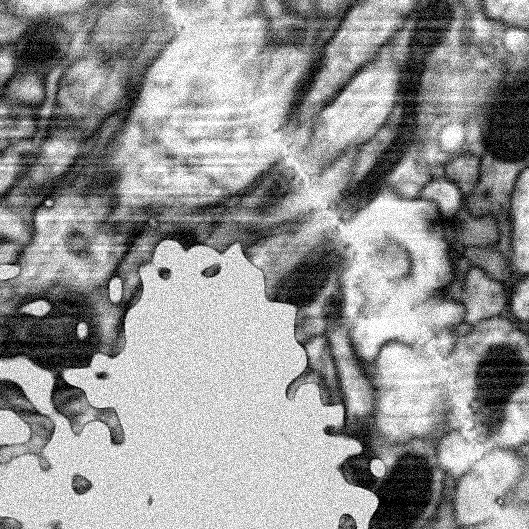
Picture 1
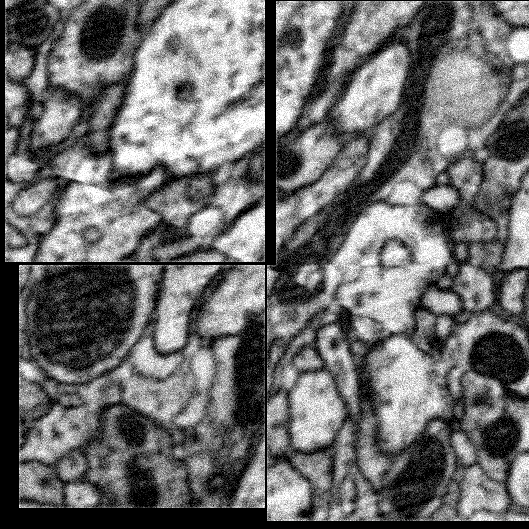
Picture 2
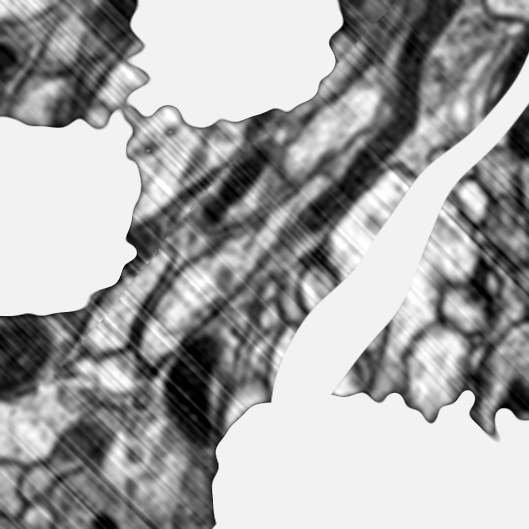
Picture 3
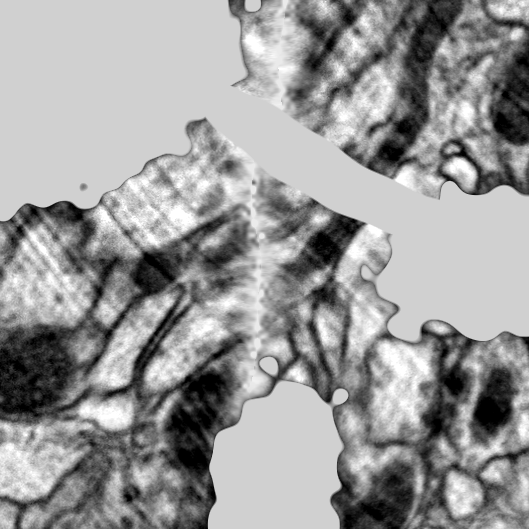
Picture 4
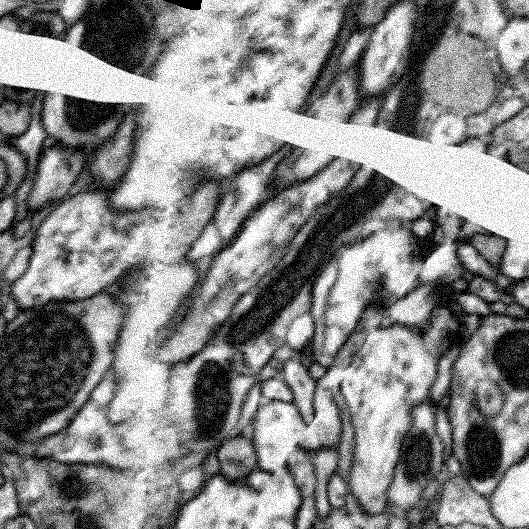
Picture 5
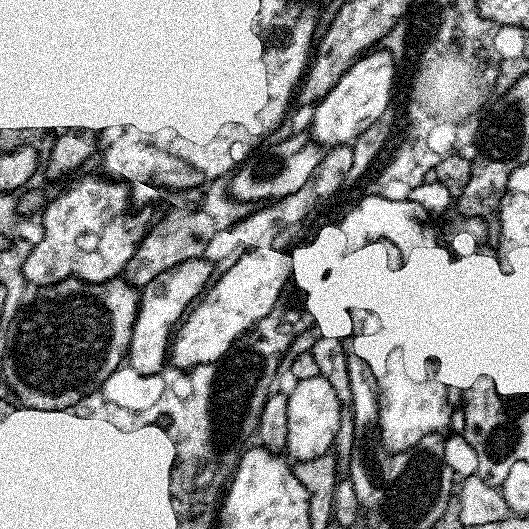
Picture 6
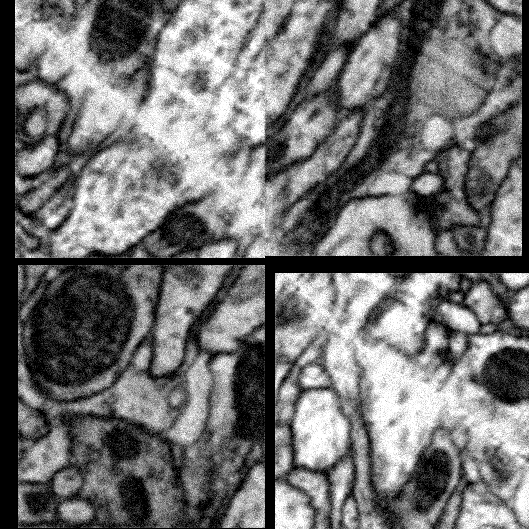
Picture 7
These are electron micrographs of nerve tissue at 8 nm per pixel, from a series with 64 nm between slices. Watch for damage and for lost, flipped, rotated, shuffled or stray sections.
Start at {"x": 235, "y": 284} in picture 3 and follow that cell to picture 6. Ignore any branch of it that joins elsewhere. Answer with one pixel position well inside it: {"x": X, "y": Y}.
{"x": 248, "y": 293}

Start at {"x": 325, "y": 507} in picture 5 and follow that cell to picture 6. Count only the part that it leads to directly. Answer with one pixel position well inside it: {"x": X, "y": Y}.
{"x": 344, "y": 442}

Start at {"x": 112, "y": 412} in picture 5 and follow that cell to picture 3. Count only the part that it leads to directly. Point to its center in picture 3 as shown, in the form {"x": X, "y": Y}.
{"x": 112, "y": 331}

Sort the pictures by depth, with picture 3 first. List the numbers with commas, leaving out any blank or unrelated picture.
3, 4, 1, 6, 2, 7, 5

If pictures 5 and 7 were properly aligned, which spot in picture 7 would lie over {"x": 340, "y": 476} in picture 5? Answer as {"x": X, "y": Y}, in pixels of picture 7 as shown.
{"x": 354, "y": 498}

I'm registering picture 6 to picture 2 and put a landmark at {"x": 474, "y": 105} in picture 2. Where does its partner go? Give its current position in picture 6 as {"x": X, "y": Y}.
{"x": 463, "y": 103}

